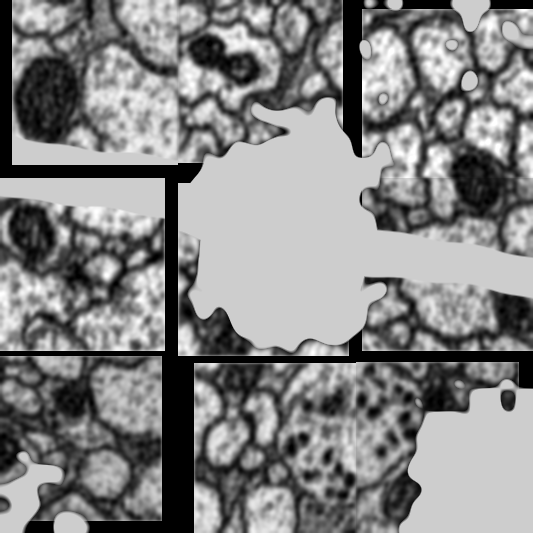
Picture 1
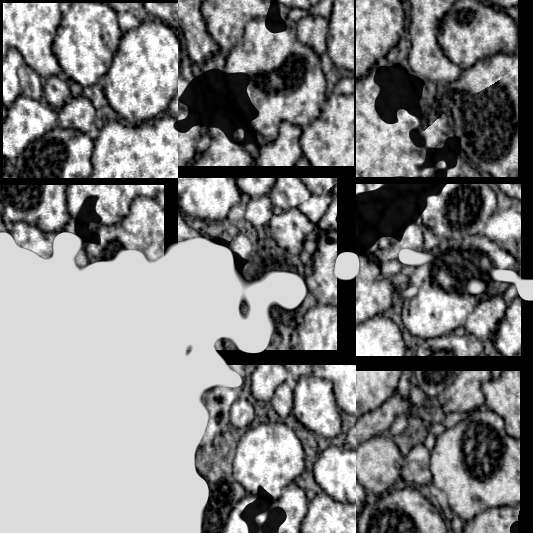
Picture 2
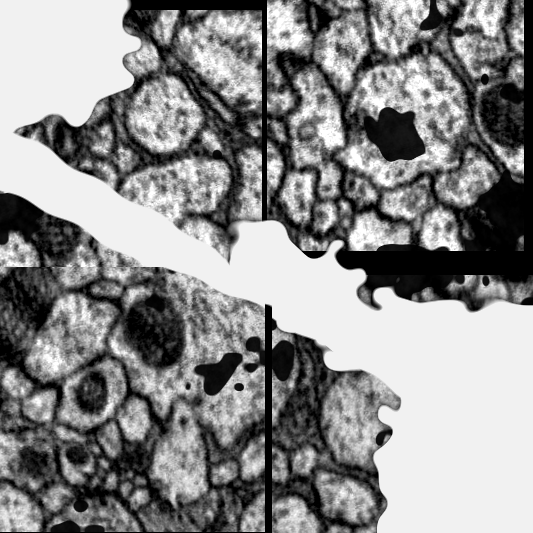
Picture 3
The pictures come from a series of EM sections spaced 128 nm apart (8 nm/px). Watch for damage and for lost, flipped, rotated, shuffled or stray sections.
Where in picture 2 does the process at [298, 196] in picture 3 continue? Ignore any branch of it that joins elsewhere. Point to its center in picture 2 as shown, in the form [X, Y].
[276, 158]

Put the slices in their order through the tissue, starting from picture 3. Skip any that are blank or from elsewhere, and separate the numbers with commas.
3, 2, 1

